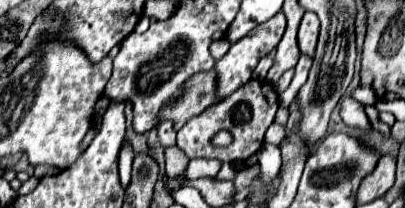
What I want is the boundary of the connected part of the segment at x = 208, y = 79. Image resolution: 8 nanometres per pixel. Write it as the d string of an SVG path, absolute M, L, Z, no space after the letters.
M199 72L185 84L185 92L181 100L175 100L169 104L169 108L163 108L161 118L173 120L175 130L179 130L191 116L201 114L209 106L217 102L217 72Z

